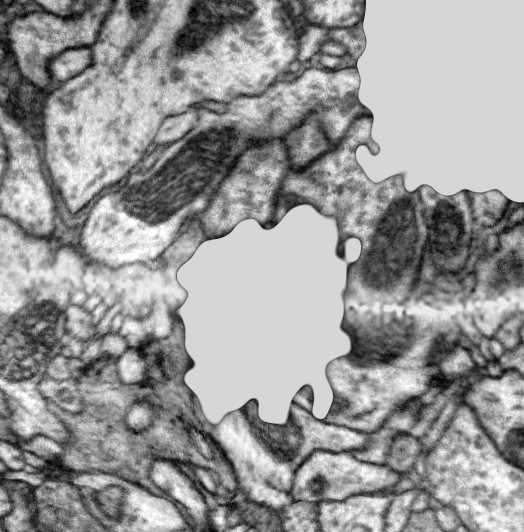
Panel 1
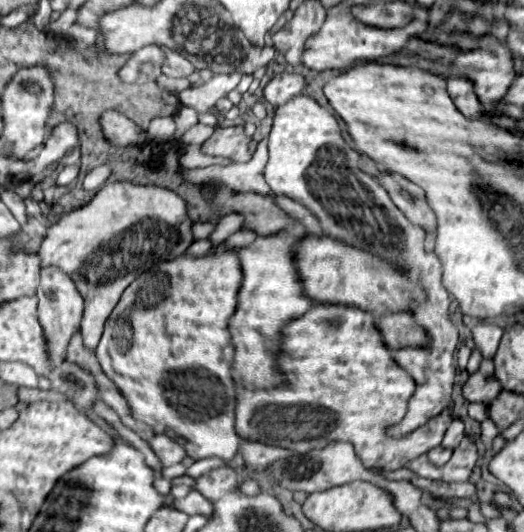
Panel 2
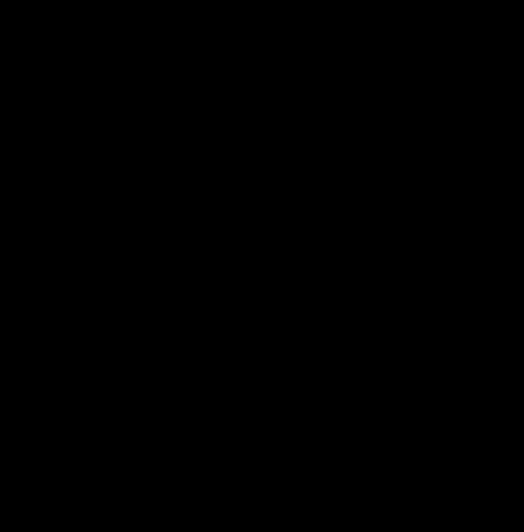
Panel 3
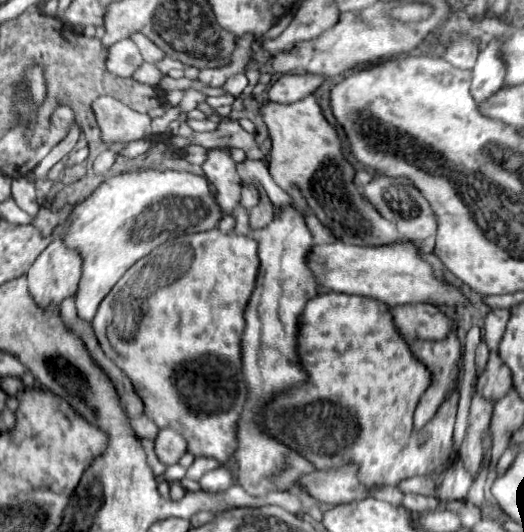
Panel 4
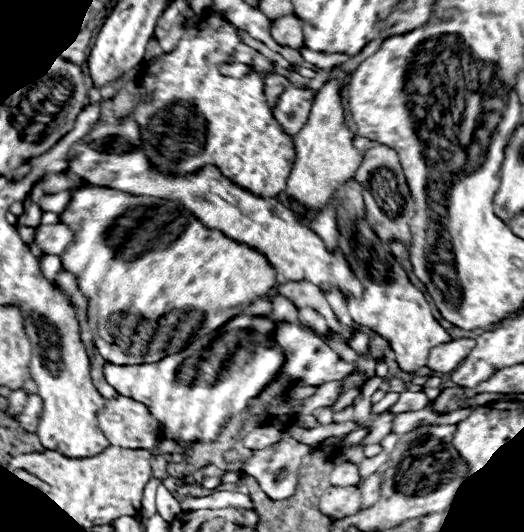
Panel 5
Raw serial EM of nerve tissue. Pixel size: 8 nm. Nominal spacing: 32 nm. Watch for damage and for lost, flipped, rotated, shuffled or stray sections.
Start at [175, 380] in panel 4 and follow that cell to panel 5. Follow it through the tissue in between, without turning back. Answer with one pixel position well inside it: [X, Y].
[154, 290]

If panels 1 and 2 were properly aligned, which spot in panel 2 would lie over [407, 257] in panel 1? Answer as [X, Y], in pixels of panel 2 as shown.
[273, 435]

